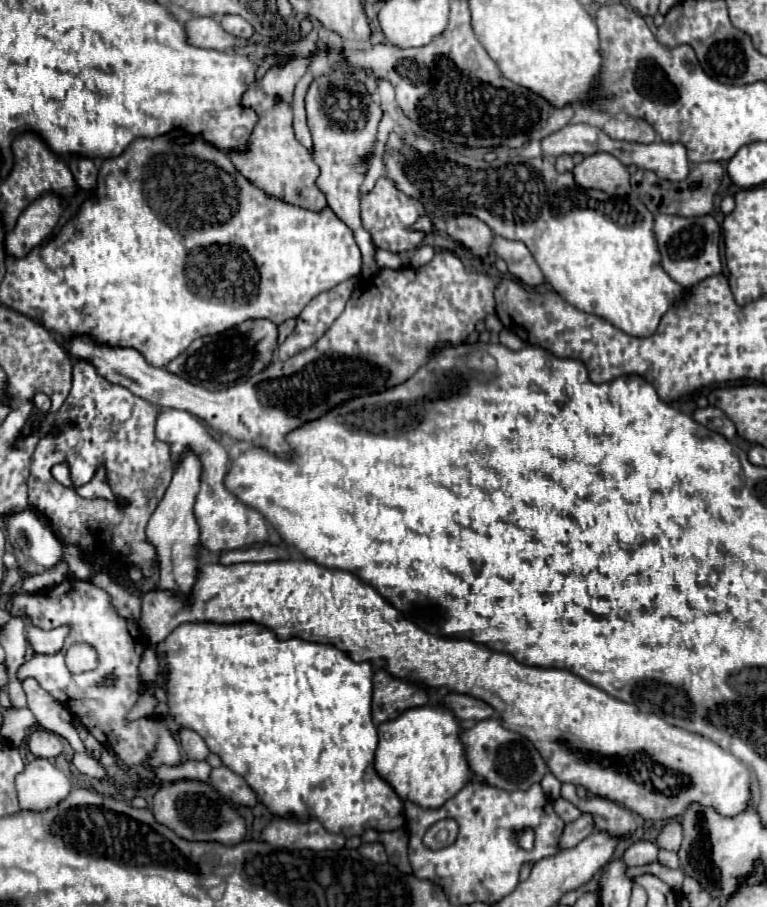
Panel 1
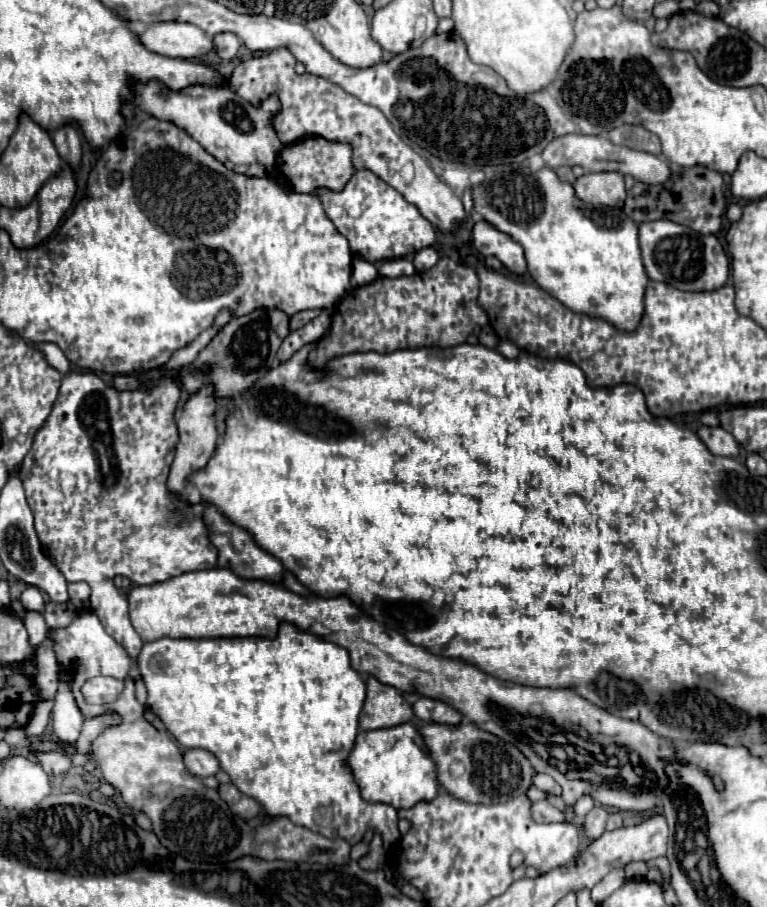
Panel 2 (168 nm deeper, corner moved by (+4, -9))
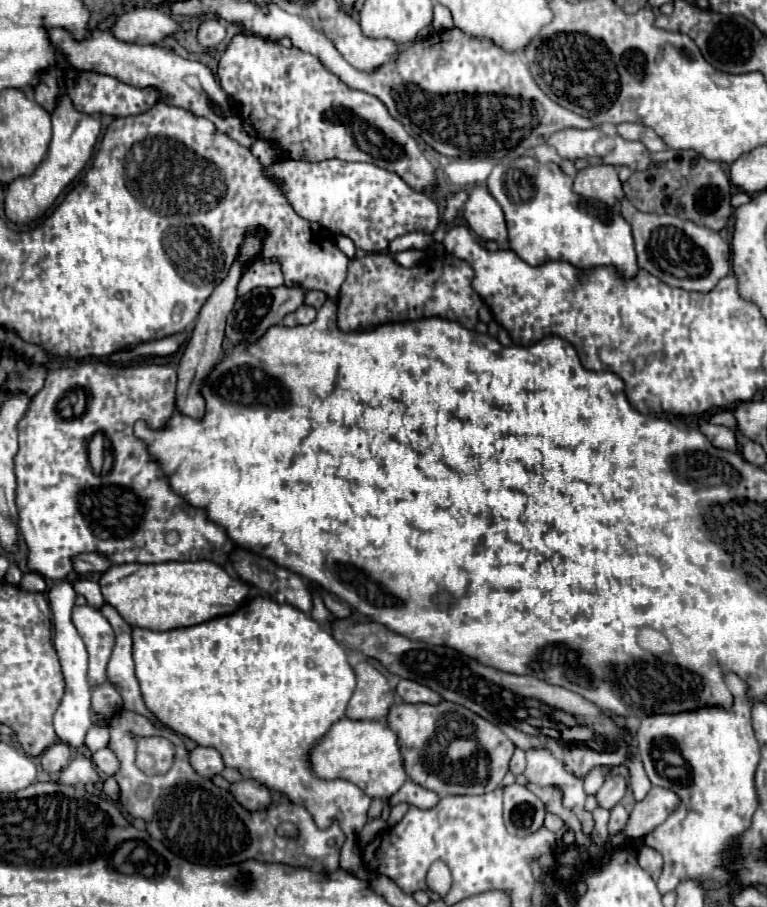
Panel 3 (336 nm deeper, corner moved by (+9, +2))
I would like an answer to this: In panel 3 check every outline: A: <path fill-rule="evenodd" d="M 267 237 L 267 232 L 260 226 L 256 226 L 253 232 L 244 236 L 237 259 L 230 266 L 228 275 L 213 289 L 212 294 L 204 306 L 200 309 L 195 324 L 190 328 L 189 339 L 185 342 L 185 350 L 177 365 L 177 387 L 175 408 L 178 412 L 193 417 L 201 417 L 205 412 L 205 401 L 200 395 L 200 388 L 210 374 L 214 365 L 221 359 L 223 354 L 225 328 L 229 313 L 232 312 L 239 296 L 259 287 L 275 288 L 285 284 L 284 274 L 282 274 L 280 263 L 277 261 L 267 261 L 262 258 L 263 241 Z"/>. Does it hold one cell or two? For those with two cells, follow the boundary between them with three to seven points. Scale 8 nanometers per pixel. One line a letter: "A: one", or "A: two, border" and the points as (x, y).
A: two, border (261, 257), (240, 278), (236, 290), (238, 296)

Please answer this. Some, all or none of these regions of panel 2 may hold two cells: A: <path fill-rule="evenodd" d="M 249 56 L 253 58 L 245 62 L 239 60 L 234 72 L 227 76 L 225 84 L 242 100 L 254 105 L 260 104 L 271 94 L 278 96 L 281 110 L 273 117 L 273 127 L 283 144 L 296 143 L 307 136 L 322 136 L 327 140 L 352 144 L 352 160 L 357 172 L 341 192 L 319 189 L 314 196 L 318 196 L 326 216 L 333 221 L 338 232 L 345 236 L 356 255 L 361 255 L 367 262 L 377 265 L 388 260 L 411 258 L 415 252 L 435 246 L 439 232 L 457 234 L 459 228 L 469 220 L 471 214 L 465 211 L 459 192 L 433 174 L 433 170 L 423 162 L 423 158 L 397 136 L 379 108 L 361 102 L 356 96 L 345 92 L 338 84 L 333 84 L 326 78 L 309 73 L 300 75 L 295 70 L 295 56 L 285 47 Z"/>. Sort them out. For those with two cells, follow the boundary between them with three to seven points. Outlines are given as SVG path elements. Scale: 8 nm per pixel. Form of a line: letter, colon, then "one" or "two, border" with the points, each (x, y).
A: two, border (357, 169), (369, 169), (394, 187), (418, 209), (437, 233)

